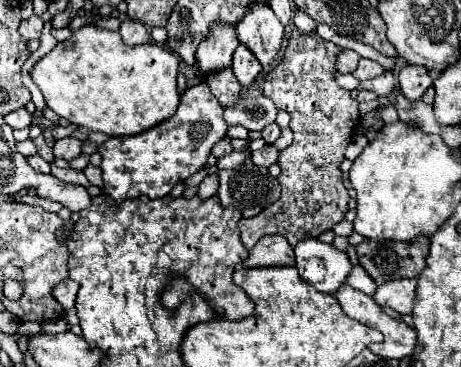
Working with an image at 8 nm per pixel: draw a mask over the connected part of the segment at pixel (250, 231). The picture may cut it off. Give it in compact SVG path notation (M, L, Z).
M293 26L281 62L265 76L263 94L269 96L279 110L291 114L289 128L293 130L293 144L279 154L277 162L281 166L281 198L257 216L239 220L241 240L247 250L267 234L281 234L291 246L297 246L297 242L305 238L317 238L331 230L349 210L349 192L343 186L339 164L359 126L359 108L357 102L349 98L349 90L335 82L335 62L339 54L341 48L337 44L323 40L317 32L303 34Z

